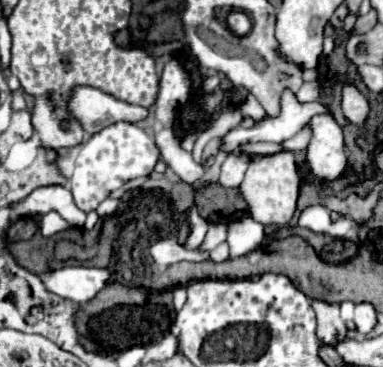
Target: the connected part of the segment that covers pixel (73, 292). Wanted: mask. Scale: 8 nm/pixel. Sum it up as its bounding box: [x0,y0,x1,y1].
[42,265,110,305]

